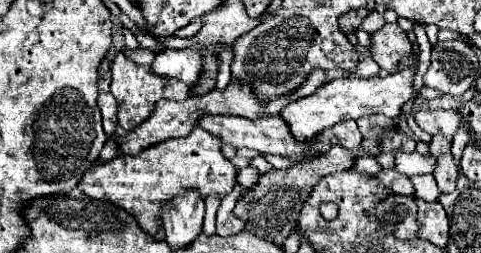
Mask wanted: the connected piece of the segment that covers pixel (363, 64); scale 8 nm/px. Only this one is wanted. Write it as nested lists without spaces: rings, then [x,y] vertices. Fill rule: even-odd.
[[[365,57],[365,59],[357,61],[357,69],[355,69],[353,75],[357,75],[357,77],[377,77],[379,75],[379,67],[371,57]]]

